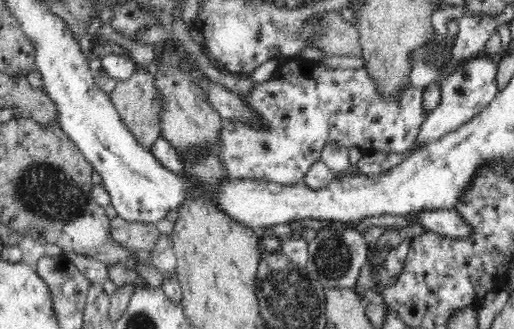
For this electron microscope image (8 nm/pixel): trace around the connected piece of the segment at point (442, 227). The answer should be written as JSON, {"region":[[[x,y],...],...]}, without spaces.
{"region":[[[424,209],[408,214],[415,217],[416,223],[436,235],[450,238],[464,238],[469,234],[468,224],[456,209]]]}

